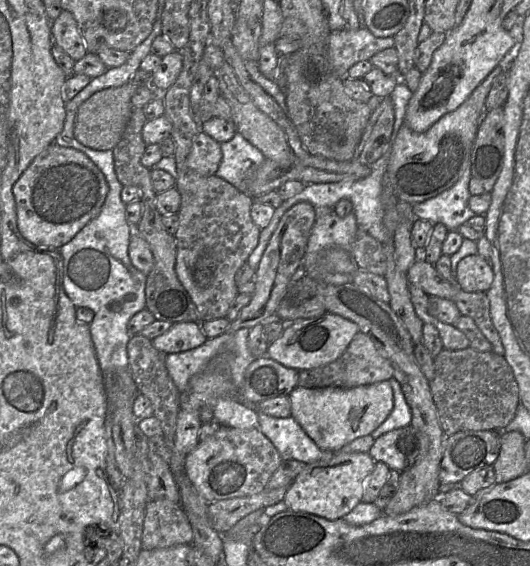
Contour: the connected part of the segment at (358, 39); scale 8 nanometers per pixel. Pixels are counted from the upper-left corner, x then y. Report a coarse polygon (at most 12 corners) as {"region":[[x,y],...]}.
{"region":[[365,27],[328,35],[329,69],[345,78],[354,64],[394,48]]}

